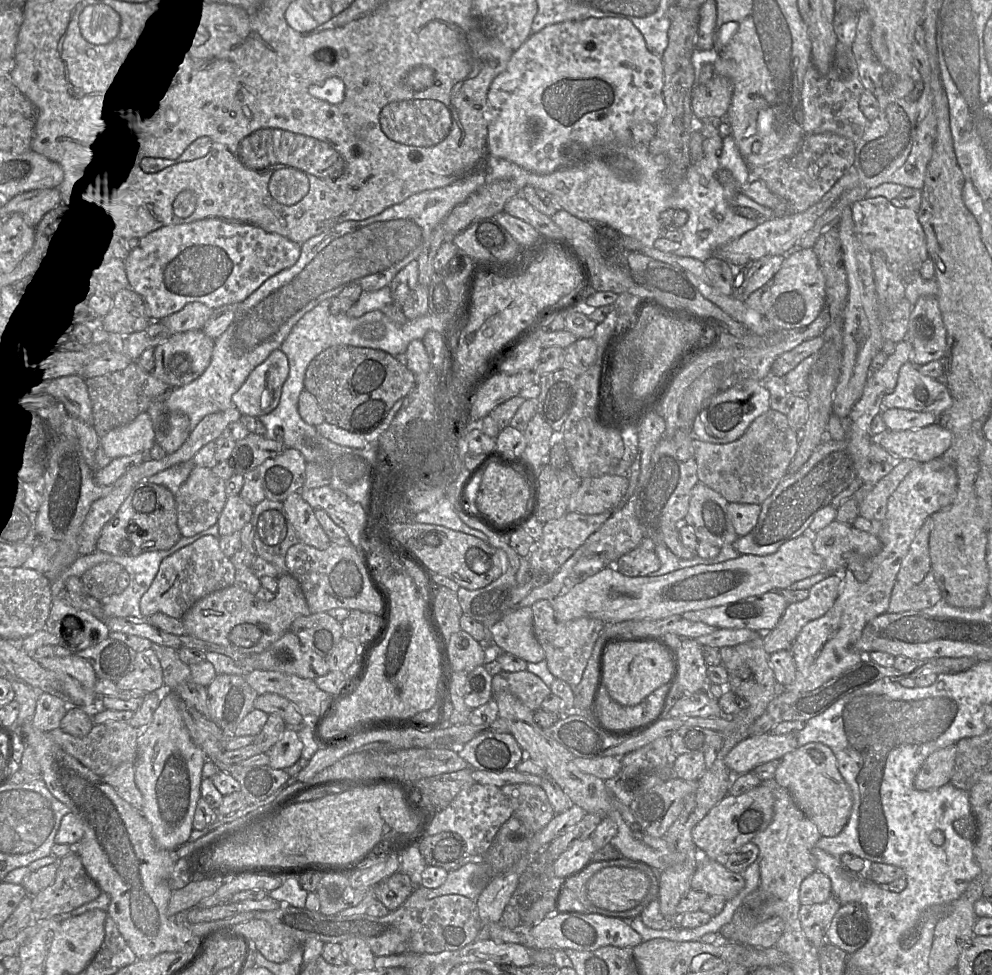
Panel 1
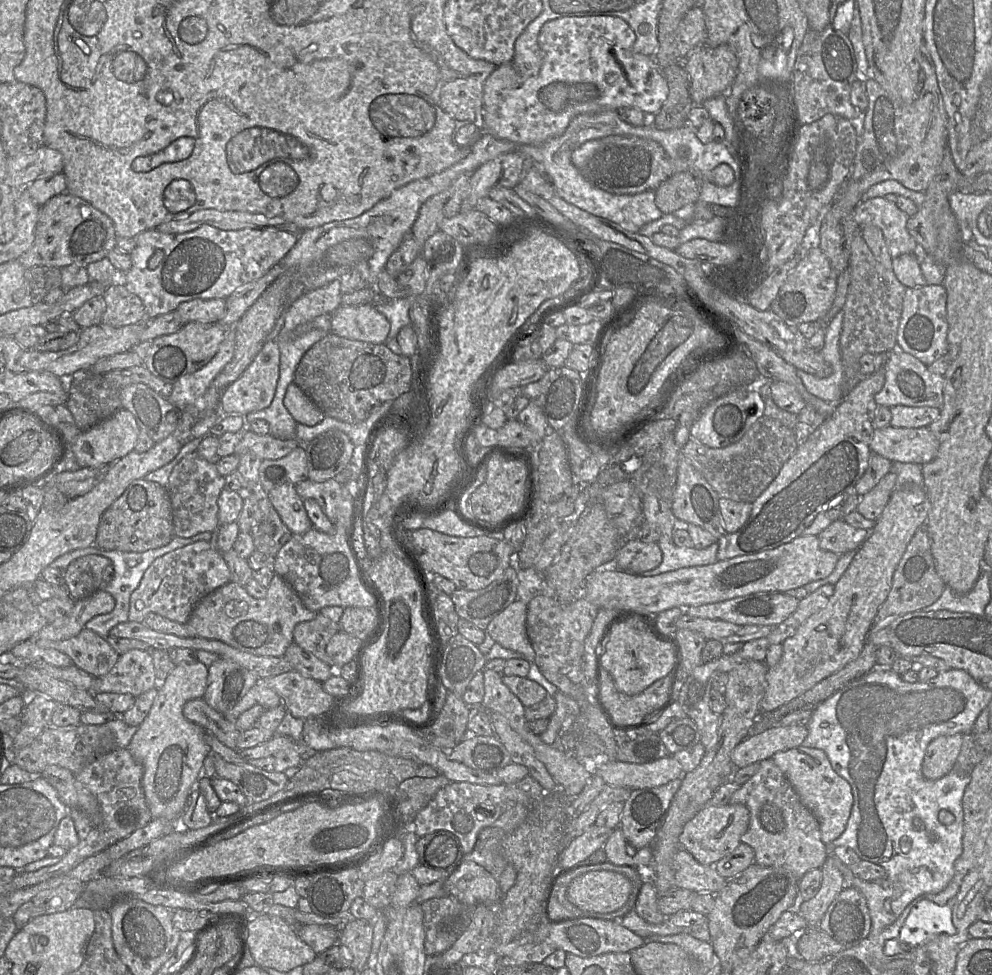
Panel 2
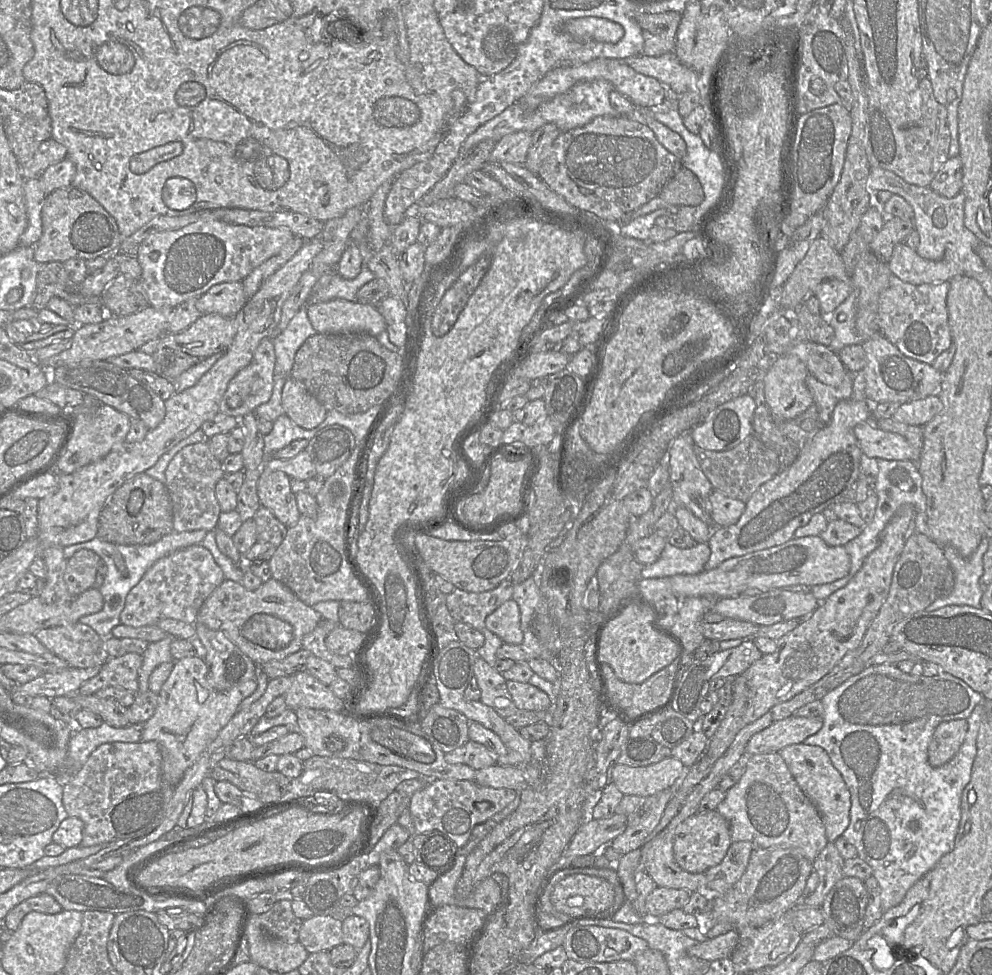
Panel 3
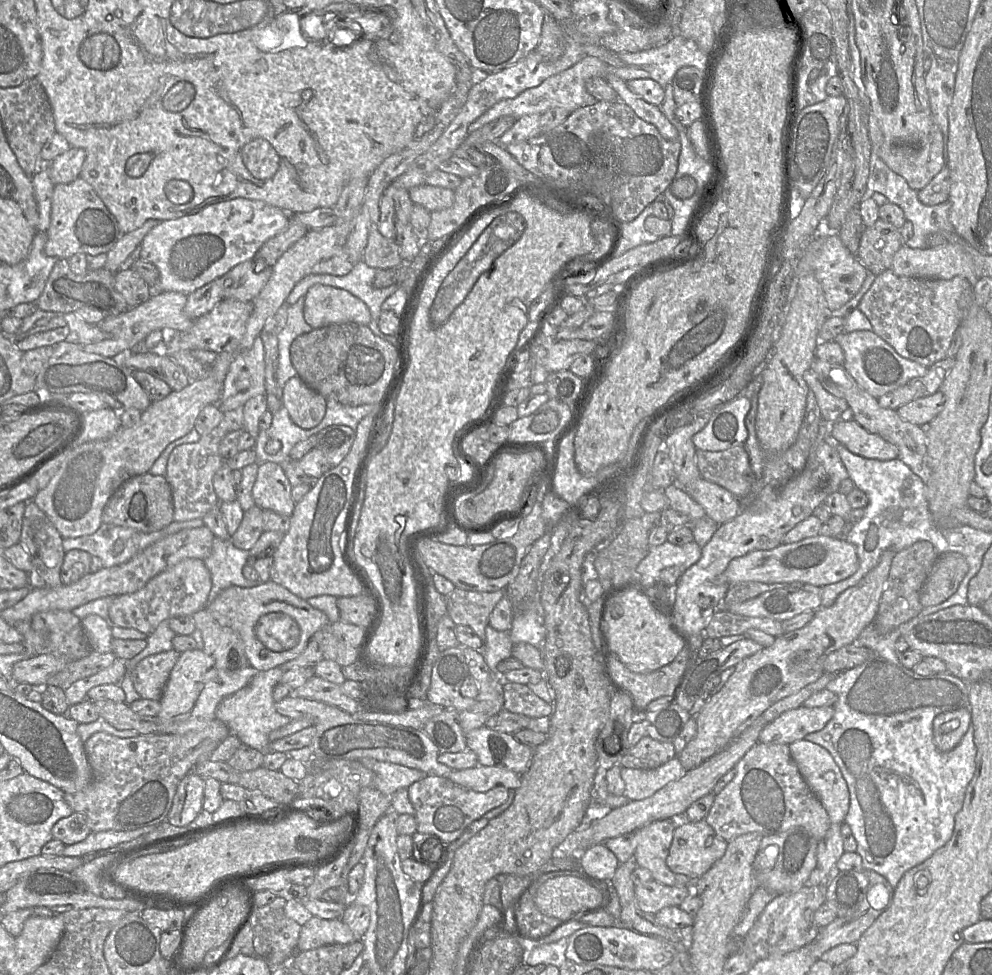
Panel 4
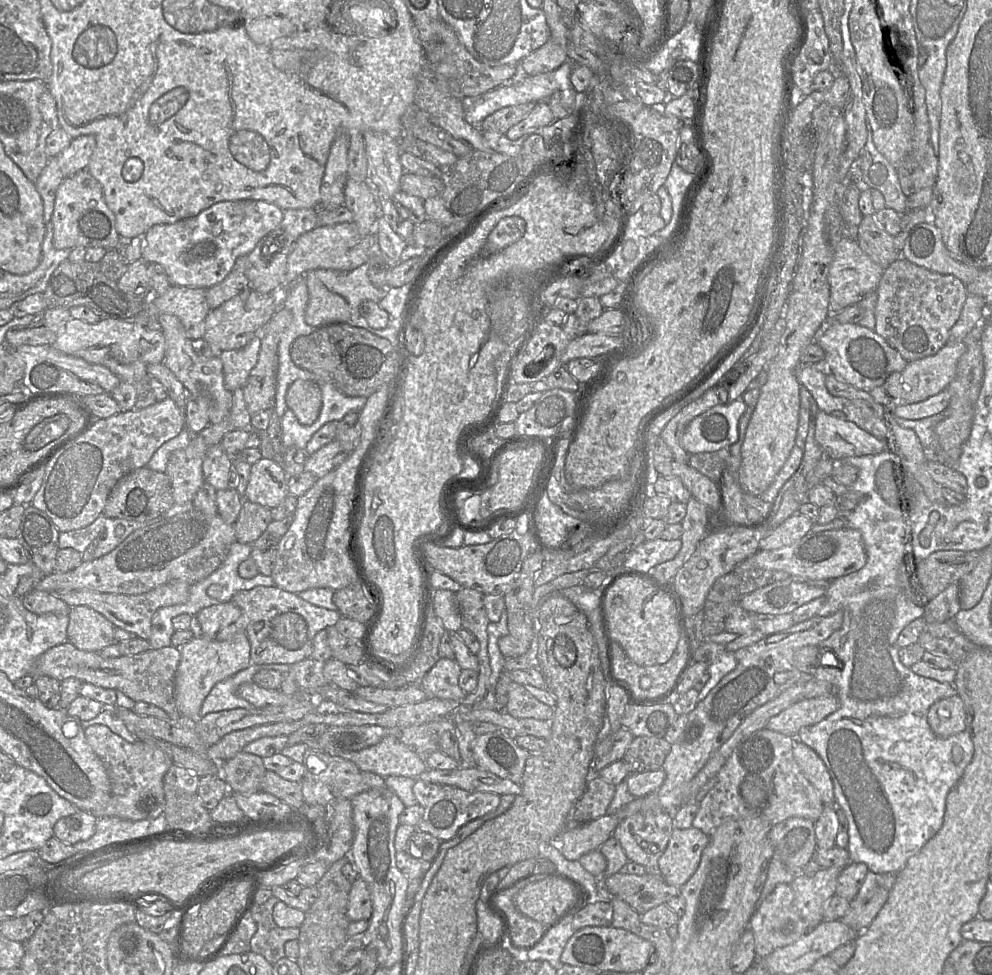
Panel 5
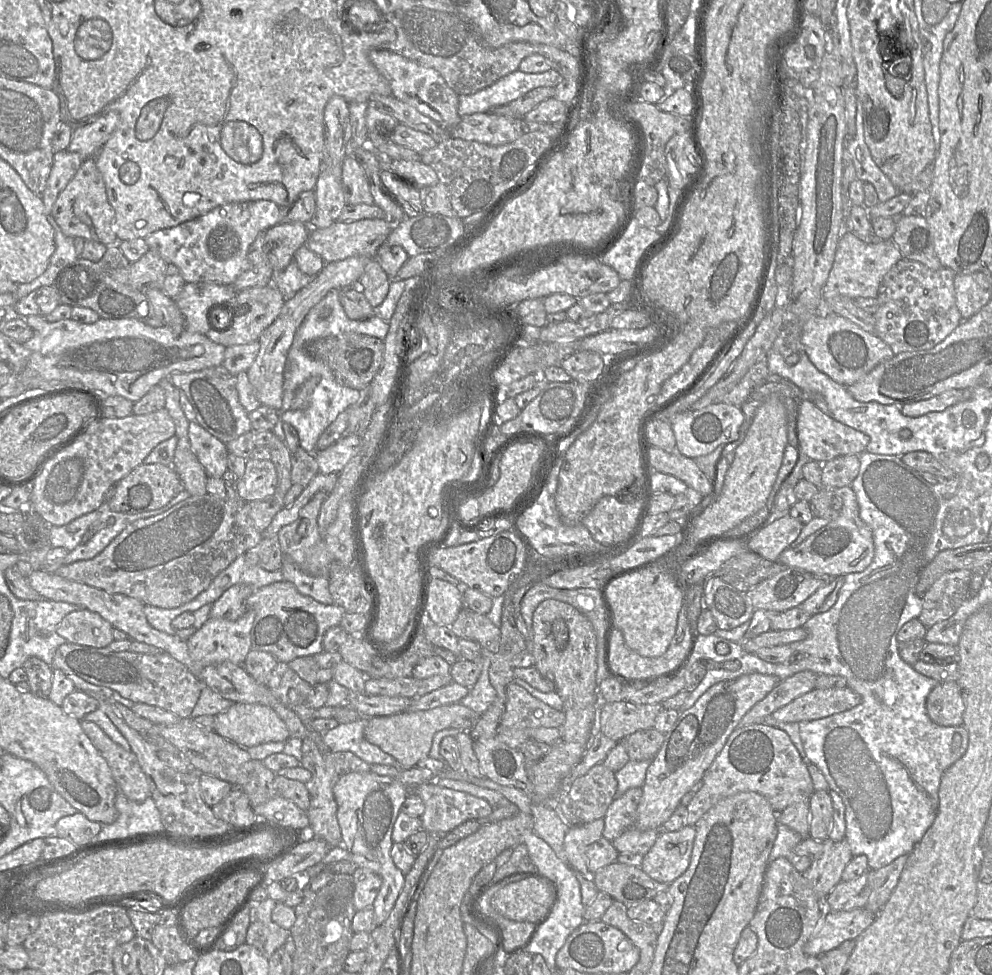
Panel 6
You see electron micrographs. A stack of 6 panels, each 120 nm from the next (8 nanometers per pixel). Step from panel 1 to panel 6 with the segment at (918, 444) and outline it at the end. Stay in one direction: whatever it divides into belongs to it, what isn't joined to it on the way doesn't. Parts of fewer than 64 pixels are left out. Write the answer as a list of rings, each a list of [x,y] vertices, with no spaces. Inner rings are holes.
[[[804,398],[798,408],[797,436],[799,447],[811,459],[826,463],[834,458],[846,455],[860,455],[865,452],[870,437],[858,430],[842,424],[823,413],[811,398]]]

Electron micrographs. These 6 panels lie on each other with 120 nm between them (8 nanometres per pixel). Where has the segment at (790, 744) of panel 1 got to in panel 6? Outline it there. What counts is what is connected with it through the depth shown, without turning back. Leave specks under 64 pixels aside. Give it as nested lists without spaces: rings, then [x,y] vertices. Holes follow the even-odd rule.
[[[848,686],[815,688],[776,710],[772,717],[783,723],[813,721],[852,709],[860,702],[861,696]]]

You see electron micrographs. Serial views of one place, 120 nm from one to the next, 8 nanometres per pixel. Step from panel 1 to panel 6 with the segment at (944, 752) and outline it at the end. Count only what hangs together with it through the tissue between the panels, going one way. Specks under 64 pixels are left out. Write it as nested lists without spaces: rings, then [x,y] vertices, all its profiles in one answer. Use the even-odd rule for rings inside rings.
[[[956,681],[938,683],[926,699],[930,719],[940,726],[963,725],[965,702]]]

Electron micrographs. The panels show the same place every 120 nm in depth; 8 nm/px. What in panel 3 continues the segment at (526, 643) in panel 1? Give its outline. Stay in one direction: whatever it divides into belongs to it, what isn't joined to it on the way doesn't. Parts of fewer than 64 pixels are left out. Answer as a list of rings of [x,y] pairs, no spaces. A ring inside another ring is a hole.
[[[509,599],[489,614],[486,628],[497,635],[503,643],[520,644],[523,632],[520,623],[520,610],[517,602]]]

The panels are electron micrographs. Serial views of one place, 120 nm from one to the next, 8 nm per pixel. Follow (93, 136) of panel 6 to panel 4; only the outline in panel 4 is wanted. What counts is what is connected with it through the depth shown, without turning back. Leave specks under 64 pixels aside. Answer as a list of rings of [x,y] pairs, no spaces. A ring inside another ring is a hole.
[[[71,147],[49,164],[43,165],[46,165],[50,179],[56,186],[69,184],[79,178],[85,159],[86,152],[82,148]]]

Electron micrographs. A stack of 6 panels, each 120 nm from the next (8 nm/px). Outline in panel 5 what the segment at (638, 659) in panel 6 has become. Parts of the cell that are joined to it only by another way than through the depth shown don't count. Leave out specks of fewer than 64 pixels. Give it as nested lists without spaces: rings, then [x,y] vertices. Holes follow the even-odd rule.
[[[681,634],[677,648],[668,662],[654,666],[640,666],[632,661],[619,643],[612,640],[612,670],[614,677],[624,682],[631,690],[634,698],[656,699],[663,698],[669,694],[677,678],[683,674],[688,661],[689,646],[685,637]]]

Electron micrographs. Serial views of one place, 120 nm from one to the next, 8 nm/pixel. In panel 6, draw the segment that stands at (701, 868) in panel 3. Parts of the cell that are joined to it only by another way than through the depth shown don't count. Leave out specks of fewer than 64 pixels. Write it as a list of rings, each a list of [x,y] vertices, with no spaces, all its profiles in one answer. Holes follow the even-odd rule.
[[[687,825],[675,832],[660,831],[640,868],[652,879],[670,885],[689,867],[695,837],[695,827]]]

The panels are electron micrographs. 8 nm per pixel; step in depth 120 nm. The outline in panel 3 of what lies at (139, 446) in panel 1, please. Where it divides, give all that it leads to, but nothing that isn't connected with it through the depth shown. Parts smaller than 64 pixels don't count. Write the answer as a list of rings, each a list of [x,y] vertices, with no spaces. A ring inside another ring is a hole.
[[[101,402],[95,408],[76,415],[70,440],[55,472],[70,474],[85,465],[103,458],[115,446],[126,440],[129,429],[130,417],[127,414]]]

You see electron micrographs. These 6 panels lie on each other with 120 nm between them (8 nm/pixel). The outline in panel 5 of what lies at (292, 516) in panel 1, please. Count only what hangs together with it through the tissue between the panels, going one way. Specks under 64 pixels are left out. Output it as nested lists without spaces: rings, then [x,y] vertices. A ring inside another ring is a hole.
[[[261,458],[251,465],[244,500],[269,508],[279,506],[288,493],[288,476],[275,461]]]

